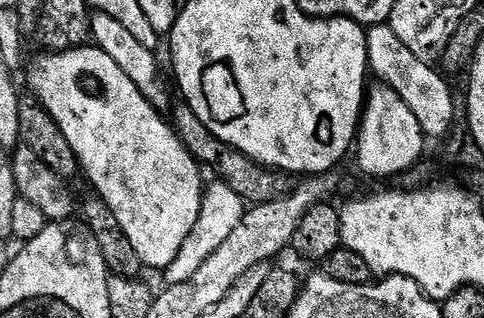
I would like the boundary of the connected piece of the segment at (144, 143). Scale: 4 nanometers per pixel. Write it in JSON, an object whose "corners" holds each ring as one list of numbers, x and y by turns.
{"corners":[[95,46,71,48,65,52,44,54,32,64,28,72,31,95,51,114,62,130,66,142,70,142,82,172,88,175,95,195,110,206,118,226,130,238,130,246,138,254,145,269,163,269,182,249,182,244,194,229,206,189,206,180,200,177,201,165,184,148,184,143,172,131,169,123,159,111,145,99,144,95,130,82,130,78,106,54]]}

